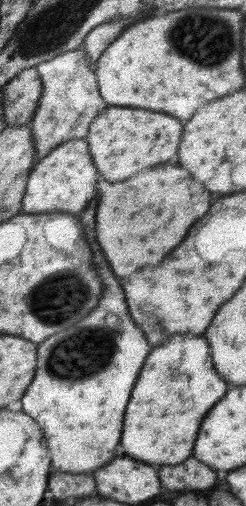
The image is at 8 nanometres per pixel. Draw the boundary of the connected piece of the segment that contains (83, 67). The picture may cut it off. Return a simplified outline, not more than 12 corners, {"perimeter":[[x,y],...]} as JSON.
{"perimeter":[[80,47],[37,65],[36,163],[108,109]]}

